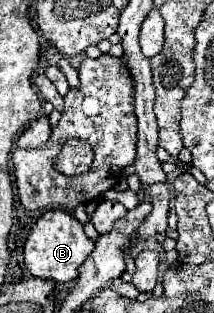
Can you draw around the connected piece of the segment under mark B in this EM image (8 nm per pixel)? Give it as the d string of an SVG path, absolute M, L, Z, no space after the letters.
M50 210L36 222L24 244L24 264L28 272L36 278L64 284L78 278L78 268L88 260L92 250L94 242L84 234L82 224L74 216L64 210Z

